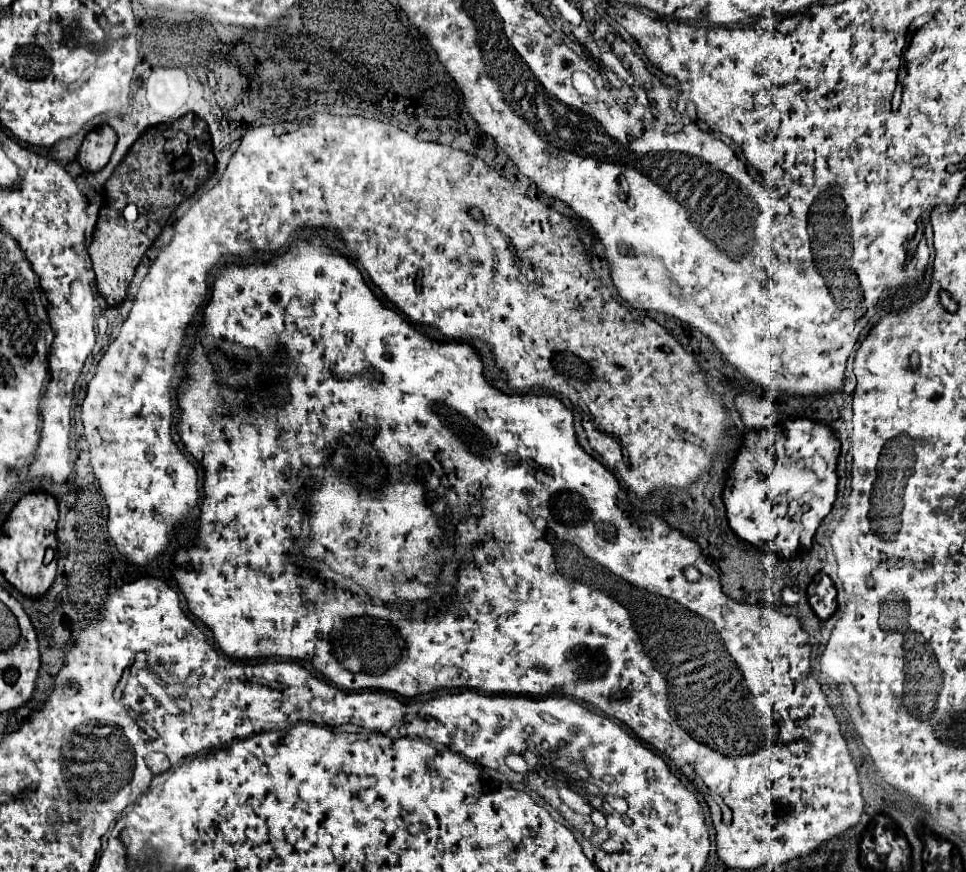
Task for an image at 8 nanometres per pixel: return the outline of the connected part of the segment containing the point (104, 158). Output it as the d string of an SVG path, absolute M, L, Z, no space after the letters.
M99 125L95 131L87 133L79 149L81 167L87 171L103 169L115 149L115 143L117 143L117 135L109 125Z

